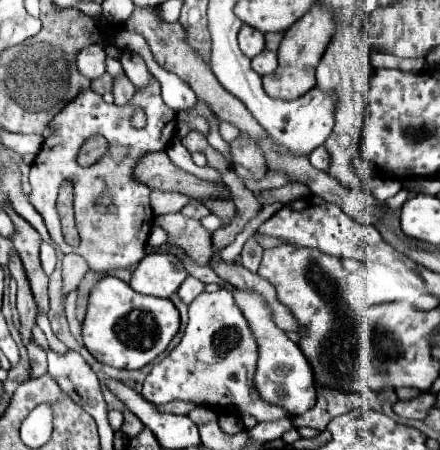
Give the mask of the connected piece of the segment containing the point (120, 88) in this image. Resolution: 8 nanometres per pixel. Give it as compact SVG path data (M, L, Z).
M127 77L115 79L113 83L113 95L115 95L115 105L125 105L133 99L135 95L135 87L131 85L131 81Z

